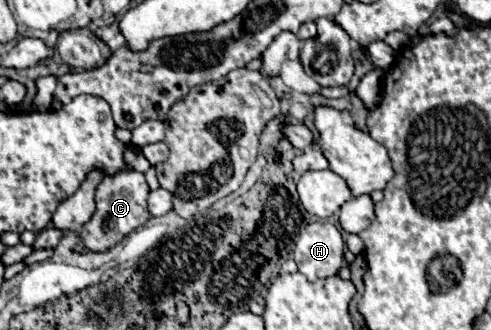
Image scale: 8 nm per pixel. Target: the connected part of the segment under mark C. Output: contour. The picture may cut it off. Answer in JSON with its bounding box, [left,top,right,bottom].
[80,169,150,251]

